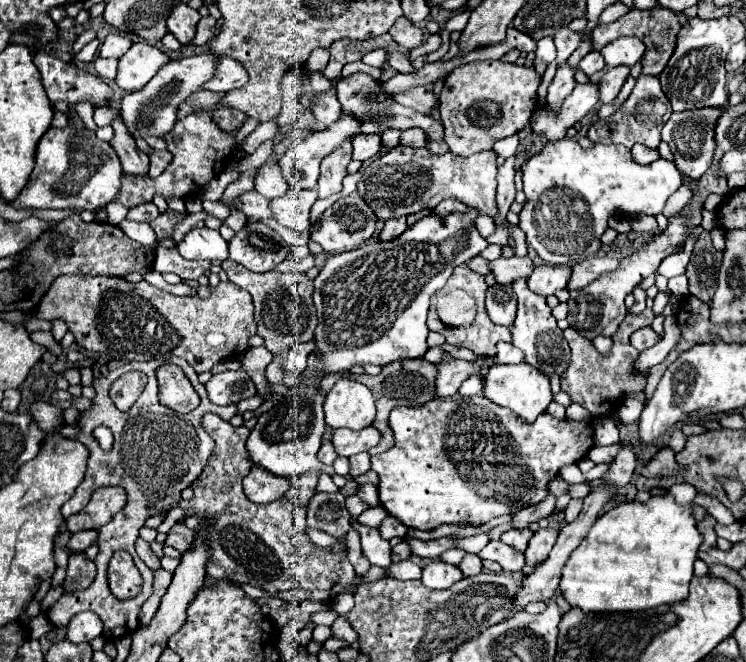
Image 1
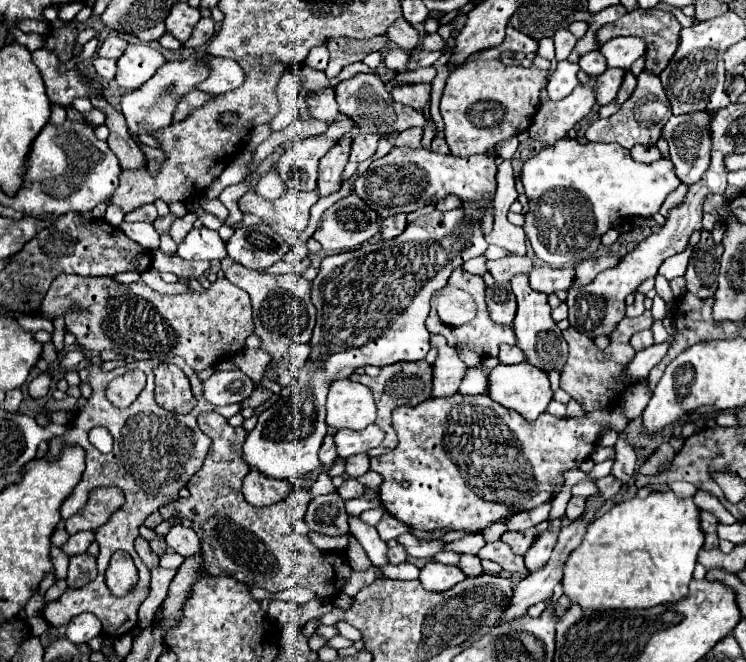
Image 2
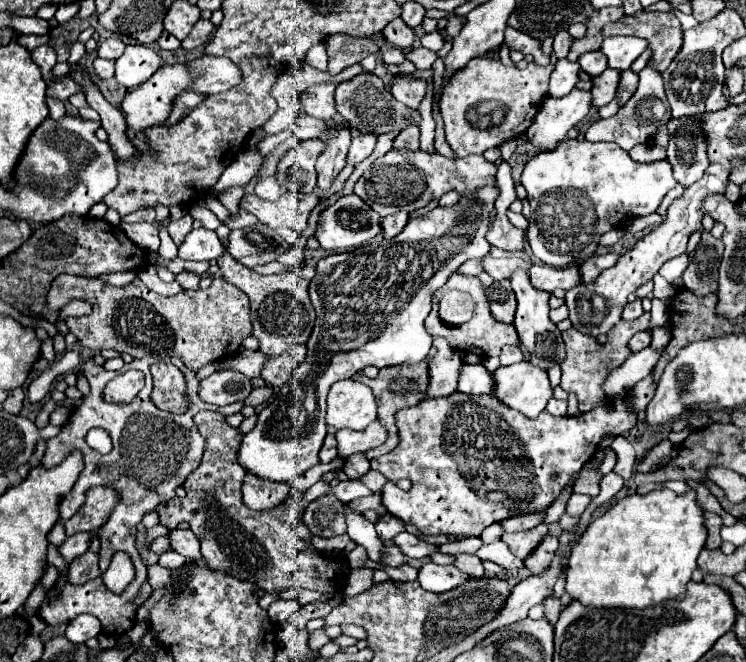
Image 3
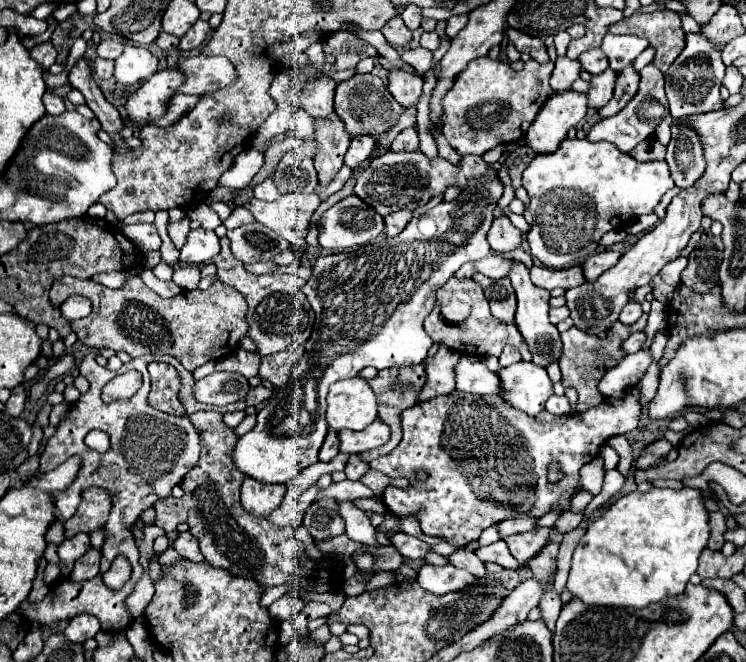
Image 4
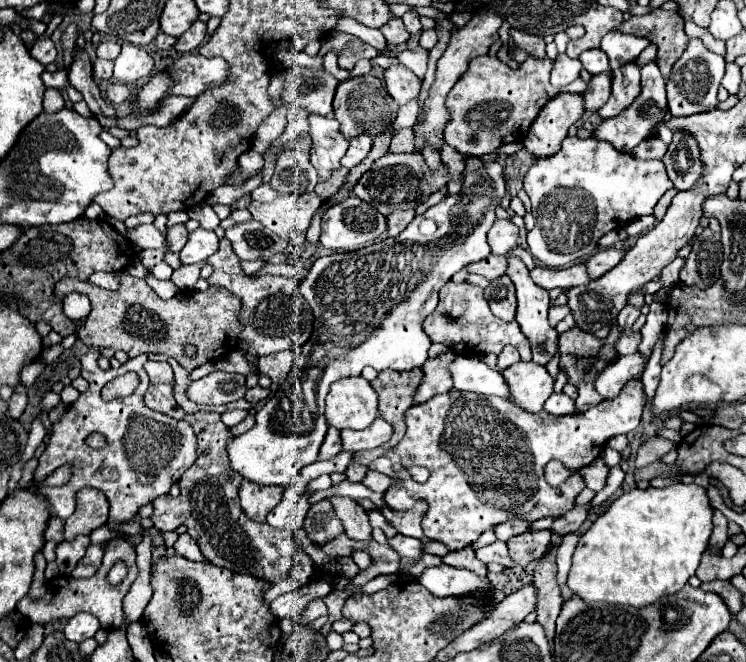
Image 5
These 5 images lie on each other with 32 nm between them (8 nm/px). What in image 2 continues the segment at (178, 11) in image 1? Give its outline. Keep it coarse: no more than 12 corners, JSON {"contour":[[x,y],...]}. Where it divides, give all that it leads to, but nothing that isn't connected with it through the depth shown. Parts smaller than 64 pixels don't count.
{"contour":[[186,2],[172,6],[166,30],[184,44],[200,12]]}

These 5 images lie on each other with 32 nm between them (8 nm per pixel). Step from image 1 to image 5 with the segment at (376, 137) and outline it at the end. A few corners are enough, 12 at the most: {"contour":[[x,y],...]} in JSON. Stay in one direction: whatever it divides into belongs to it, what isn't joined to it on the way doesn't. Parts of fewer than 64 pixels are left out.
{"contour":[[370,136],[350,138],[342,166],[358,166],[372,148]]}

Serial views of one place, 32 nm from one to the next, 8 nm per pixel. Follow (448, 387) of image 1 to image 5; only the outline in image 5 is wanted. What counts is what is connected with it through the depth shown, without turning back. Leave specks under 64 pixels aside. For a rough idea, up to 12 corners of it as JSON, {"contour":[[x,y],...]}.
{"contour":[[444,350],[426,360],[414,404],[454,388],[448,370],[456,354]]}

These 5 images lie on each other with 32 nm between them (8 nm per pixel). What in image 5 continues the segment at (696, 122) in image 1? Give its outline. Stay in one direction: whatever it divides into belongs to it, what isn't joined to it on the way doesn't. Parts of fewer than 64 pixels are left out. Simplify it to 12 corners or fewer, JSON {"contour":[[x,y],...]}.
{"contour":[[674,130],[664,164],[678,190],[704,170],[696,138]]}

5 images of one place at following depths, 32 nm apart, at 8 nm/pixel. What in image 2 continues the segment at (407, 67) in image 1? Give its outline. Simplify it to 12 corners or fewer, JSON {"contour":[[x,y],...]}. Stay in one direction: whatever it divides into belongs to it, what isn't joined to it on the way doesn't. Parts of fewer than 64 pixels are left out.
{"contour":[[390,50],[384,64],[396,72],[408,72],[410,56]]}

